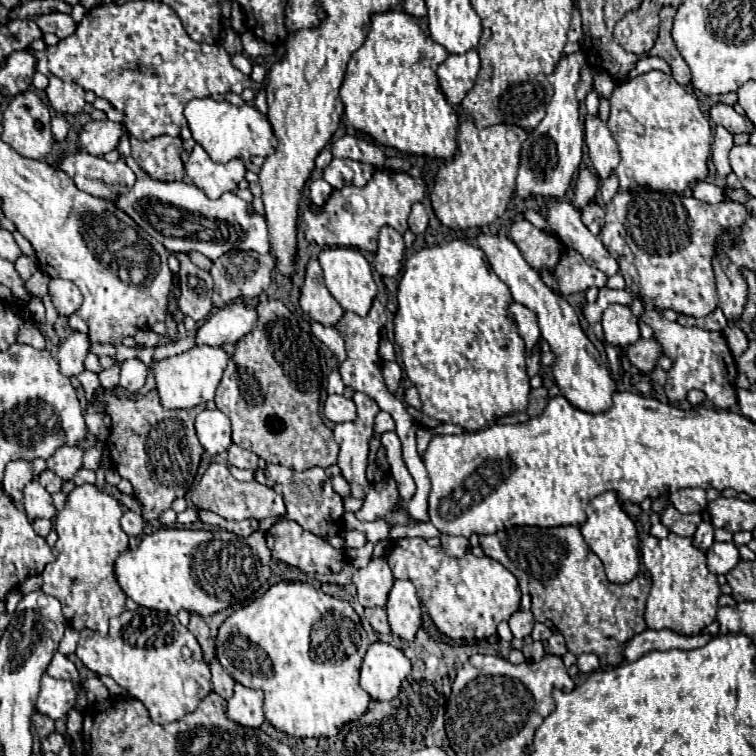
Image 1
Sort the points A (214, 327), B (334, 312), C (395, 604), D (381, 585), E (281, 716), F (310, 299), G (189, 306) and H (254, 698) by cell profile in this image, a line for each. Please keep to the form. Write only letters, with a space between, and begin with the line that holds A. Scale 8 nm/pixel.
A
B F
C
D
E
G
H

